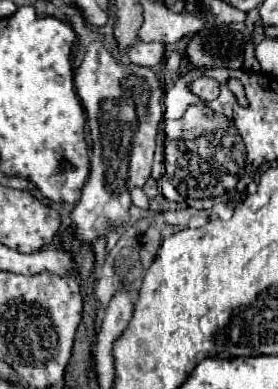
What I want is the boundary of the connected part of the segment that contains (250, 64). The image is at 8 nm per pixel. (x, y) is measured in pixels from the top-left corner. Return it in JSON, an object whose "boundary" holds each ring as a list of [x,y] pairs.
{"boundary":[[[248,41],[245,45],[243,68],[255,73],[261,71],[260,64],[255,57],[255,44],[252,41]]]}

